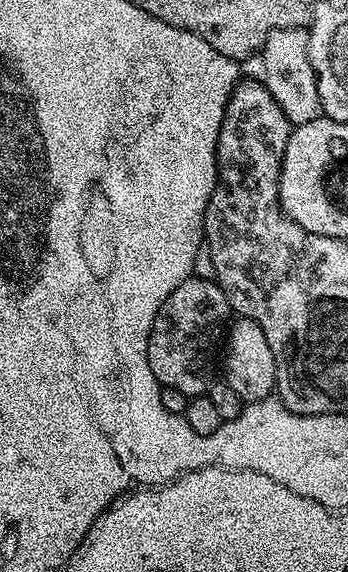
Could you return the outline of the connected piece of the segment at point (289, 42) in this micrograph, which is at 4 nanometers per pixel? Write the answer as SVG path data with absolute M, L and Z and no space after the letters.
M289 27L274 31L261 49L261 82L266 84L268 93L284 109L291 124L307 123L323 114L322 102L318 96L318 78L310 60L310 32L300 27Z

